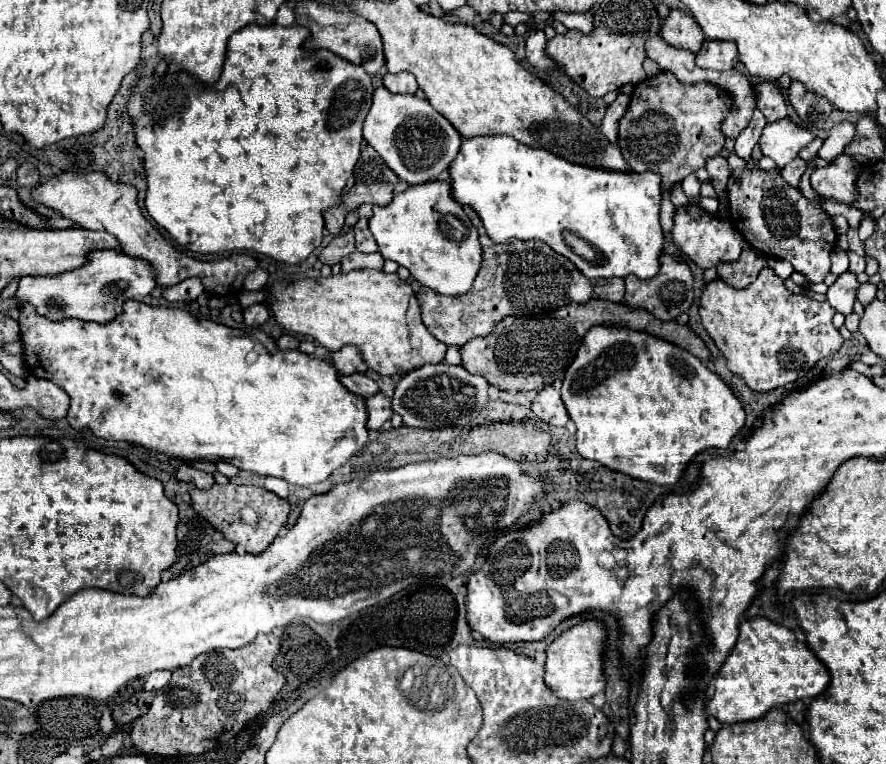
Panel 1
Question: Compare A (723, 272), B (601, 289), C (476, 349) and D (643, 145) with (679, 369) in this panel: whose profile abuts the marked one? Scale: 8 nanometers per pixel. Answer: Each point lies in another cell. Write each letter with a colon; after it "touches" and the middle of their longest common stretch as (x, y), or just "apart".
A: apart
B: apart
C: touches (634, 330)
D: apart

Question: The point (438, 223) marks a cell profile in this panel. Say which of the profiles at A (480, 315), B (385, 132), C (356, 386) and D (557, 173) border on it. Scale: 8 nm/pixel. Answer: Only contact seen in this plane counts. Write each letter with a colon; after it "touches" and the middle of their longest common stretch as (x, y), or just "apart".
A: touches (474, 277)
B: touches (423, 182)
C: apart
D: touches (453, 198)

